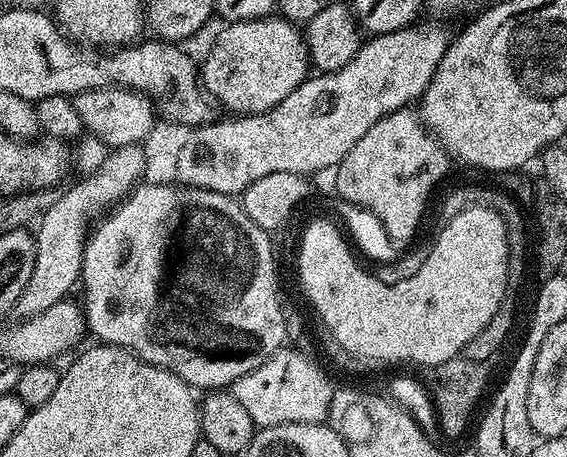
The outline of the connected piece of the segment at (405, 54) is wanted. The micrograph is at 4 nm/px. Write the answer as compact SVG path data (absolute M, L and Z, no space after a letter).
M415 22L413 25L367 38L362 48L344 65L335 71L311 74L299 87L292 89L280 105L268 109L263 115L240 115L226 117L223 123L211 121L193 128L188 143L180 152L178 163L179 184L199 187L205 191L215 191L231 197L241 196L250 185L268 177L268 173L296 173L303 177L313 176L313 171L337 168L338 162L346 156L348 149L376 125L388 113L411 106L410 102L421 100L422 94L434 76L448 49L452 35L438 23Z

